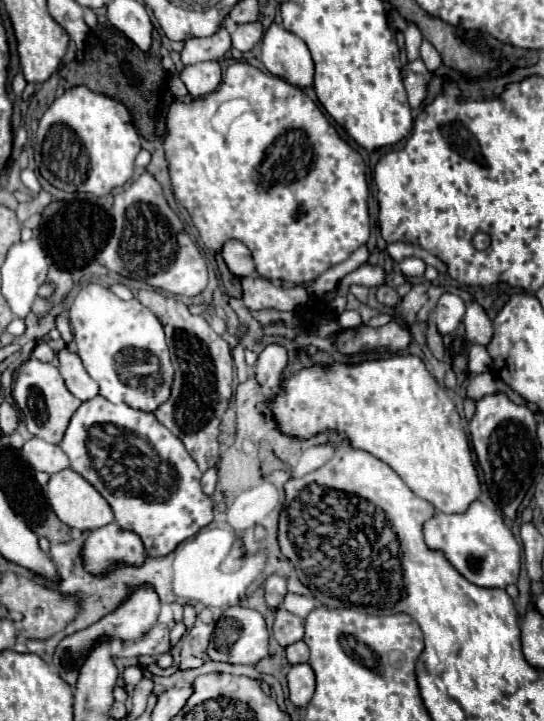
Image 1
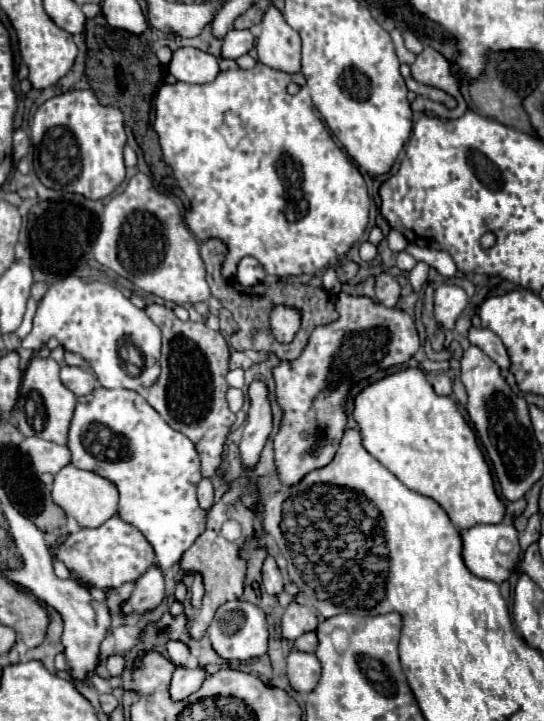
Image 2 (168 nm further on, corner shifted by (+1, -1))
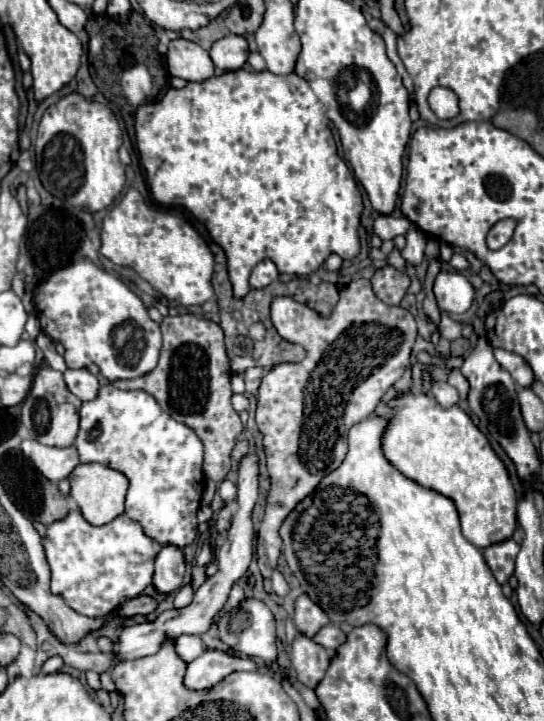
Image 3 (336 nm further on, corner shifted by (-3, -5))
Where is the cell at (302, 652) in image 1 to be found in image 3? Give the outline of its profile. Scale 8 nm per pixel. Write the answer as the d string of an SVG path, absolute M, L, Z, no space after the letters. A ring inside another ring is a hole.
M330 623L314 635L314 641L320 643L322 647L326 647L326 649L338 649L346 641L346 633L338 625Z

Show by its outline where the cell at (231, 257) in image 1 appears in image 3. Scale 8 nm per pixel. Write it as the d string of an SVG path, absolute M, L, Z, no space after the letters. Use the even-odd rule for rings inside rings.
M264 259L264 261L260 261L260 263L254 267L254 271L252 271L252 275L250 275L250 287L252 287L252 289L264 289L264 287L268 287L272 281L276 281L278 277L280 277L280 275L278 275L276 265L274 265L272 261Z

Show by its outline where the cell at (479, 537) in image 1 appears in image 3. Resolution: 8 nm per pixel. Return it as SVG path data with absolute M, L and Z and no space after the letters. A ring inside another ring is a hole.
M512 539L508 541L502 541L502 543L496 543L496 545L490 545L484 549L484 557L486 557L486 563L490 565L496 581L500 585L504 585L512 573L514 573L514 561L516 561L516 555L520 551L520 545Z

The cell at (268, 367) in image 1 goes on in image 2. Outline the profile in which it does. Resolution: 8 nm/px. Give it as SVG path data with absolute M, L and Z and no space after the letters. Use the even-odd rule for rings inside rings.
M254 379L248 387L248 395L250 395L250 409L244 427L244 437L240 441L242 465L246 469L258 463L260 451L268 435L272 433L272 409L270 409L268 385L262 379Z

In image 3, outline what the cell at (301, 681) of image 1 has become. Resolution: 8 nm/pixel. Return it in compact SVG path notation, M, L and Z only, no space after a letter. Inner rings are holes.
M300 633L292 643L290 659L298 681L310 689L316 689L330 665L330 651Z

